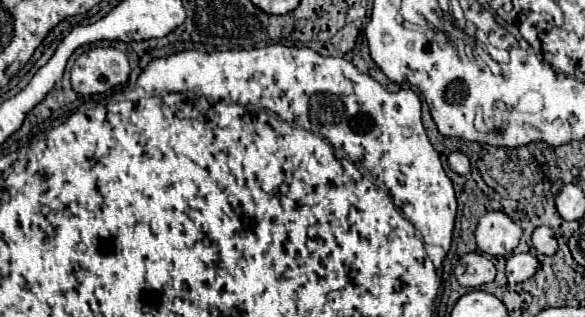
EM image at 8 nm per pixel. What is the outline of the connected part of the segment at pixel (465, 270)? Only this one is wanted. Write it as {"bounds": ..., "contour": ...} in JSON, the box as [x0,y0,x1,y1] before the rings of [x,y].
{"bounds":[454,253,496,289],"contour":[[[468,253],[456,263],[454,275],[456,275],[456,279],[458,279],[458,283],[462,287],[470,287],[472,289],[472,287],[478,287],[478,285],[494,281],[496,267],[484,255]]]}

